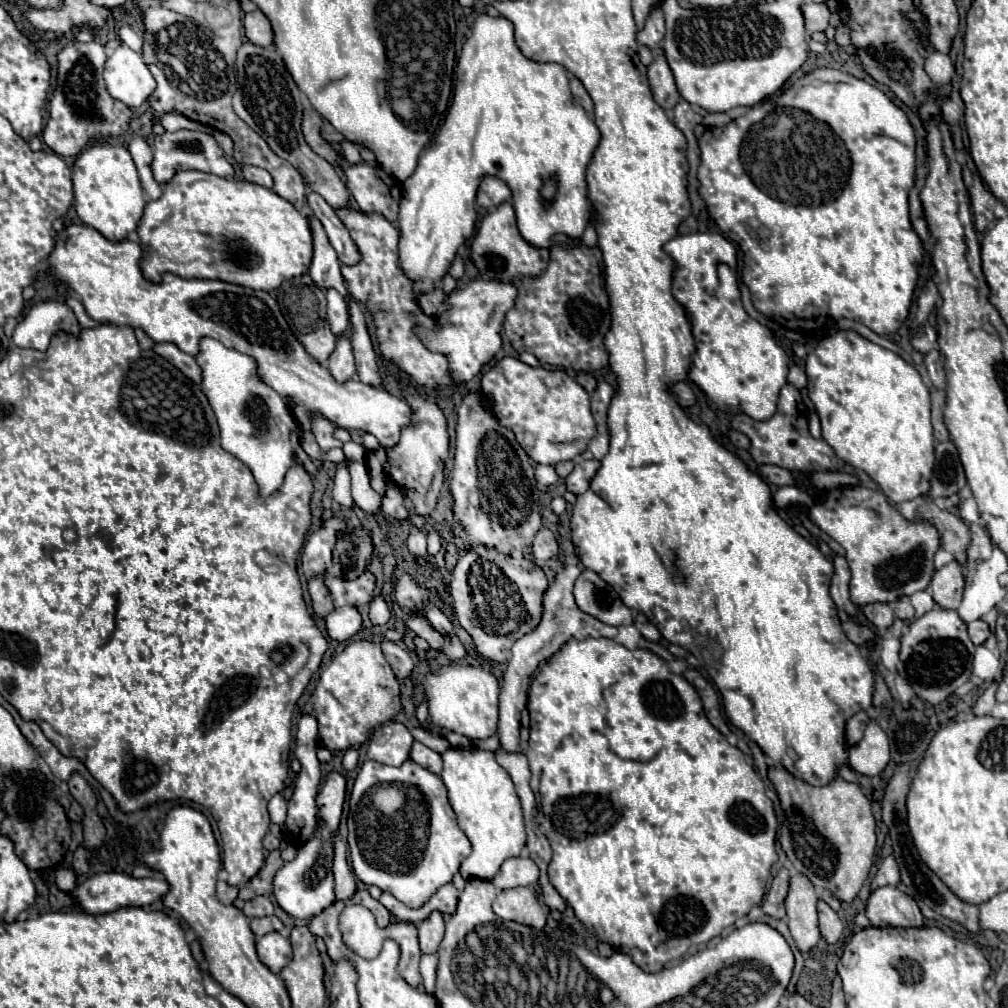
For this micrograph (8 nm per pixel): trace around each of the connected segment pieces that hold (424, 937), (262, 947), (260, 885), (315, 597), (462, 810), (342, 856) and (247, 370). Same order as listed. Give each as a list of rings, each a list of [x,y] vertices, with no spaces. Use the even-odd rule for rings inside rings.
[[[434,910],[424,922],[418,924],[420,950],[424,954],[434,954],[442,942],[442,936],[444,936],[444,918],[438,910]]]
[[[270,932],[262,938],[258,938],[256,950],[258,950],[260,962],[266,964],[274,974],[278,974],[290,962],[290,956],[292,956],[290,940],[278,932]]]
[[[274,850],[268,854],[266,858],[266,864],[260,868],[260,872],[256,874],[254,880],[250,880],[242,890],[240,890],[240,898],[242,900],[250,900],[254,896],[270,896],[272,894],[272,880],[274,880],[274,874],[278,872],[278,868],[282,866],[282,858],[280,858],[280,850]]]
[[[318,576],[318,578],[312,578],[308,582],[308,592],[310,592],[310,598],[312,598],[312,606],[314,606],[314,612],[318,616],[328,616],[334,608],[334,602],[332,602],[332,596],[324,584],[324,578]]]
[[[450,748],[442,754],[444,770],[440,774],[448,788],[448,800],[456,814],[458,826],[472,844],[470,856],[464,858],[460,874],[468,878],[492,880],[504,860],[518,856],[526,844],[524,816],[518,794],[508,772],[494,760],[494,754],[480,748]]]
[[[336,832],[332,838],[332,844],[334,844],[334,860],[332,860],[334,894],[336,894],[336,900],[348,900],[356,892],[356,882],[346,862],[346,842]]]
[[[204,338],[196,362],[202,368],[202,392],[220,426],[222,448],[250,468],[262,496],[272,494],[280,488],[300,446],[302,432],[292,412],[272,388],[266,388],[266,384],[254,376],[254,360],[250,360],[250,356],[234,352],[218,340]]]

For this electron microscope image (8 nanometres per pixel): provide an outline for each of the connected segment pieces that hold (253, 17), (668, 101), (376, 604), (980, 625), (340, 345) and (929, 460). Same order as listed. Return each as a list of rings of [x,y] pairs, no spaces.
[[[254,10],[244,16],[244,32],[252,44],[266,48],[274,42],[274,32],[270,26],[270,20],[264,16],[262,10]]]
[[[662,50],[654,52],[654,60],[648,66],[648,80],[650,80],[650,86],[652,86],[654,100],[658,104],[662,104],[664,110],[672,110],[678,104],[680,94],[676,90],[672,70],[670,70],[670,66],[668,66]]]
[[[380,596],[370,602],[370,620],[372,620],[372,624],[384,626],[390,620],[390,616],[392,616],[390,608],[386,606],[386,602]]]
[[[974,620],[968,624],[968,634],[972,638],[972,642],[978,646],[978,644],[984,644],[986,638],[990,636],[990,628],[984,620]]]
[[[340,334],[336,338],[336,348],[328,358],[328,368],[336,380],[348,380],[356,374],[354,368],[354,354],[348,334]]]
[[[838,330],[832,336],[826,336],[824,340],[818,342],[818,346],[808,354],[806,358],[806,376],[808,376],[808,396],[818,412],[820,424],[822,424],[822,438],[834,448],[836,456],[842,458],[846,464],[864,470],[874,482],[878,482],[882,486],[882,492],[888,496],[890,502],[900,504],[906,500],[912,500],[916,496],[924,496],[926,488],[930,488],[930,472],[934,468],[934,438],[932,438],[932,424],[930,424],[930,392],[926,388],[926,384],[922,382],[920,372],[906,362],[902,356],[898,356],[896,352],[890,352],[866,338],[862,338],[860,334],[852,332],[852,330]]]

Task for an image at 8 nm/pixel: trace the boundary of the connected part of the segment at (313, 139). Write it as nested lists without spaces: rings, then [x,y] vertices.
[[[304,112],[304,118],[302,118],[302,134],[308,142],[308,146],[318,154],[322,156],[324,160],[328,160],[332,166],[338,164],[338,152],[322,138],[320,134],[320,128],[322,128],[322,118],[316,114],[316,112]]]

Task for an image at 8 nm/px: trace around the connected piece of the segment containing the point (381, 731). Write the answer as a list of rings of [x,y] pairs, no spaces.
[[[388,720],[372,732],[368,742],[368,758],[388,766],[400,766],[408,760],[412,742],[414,738],[402,722]]]

